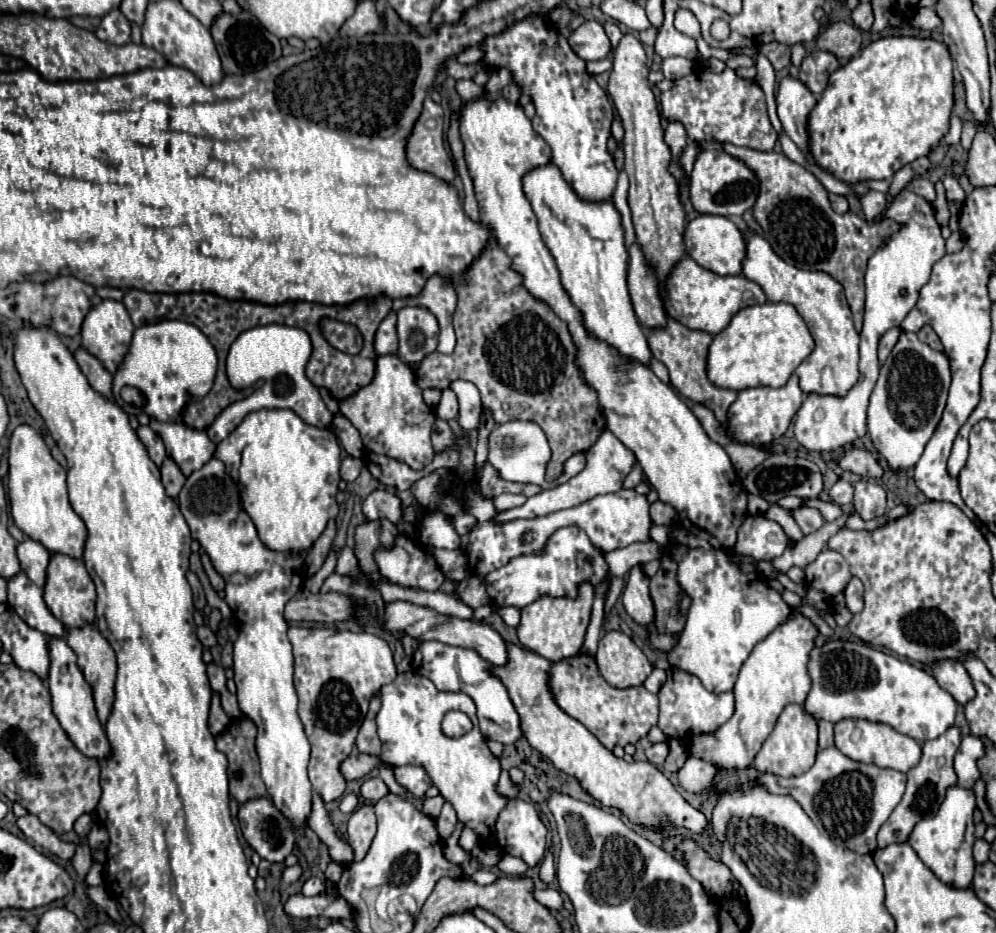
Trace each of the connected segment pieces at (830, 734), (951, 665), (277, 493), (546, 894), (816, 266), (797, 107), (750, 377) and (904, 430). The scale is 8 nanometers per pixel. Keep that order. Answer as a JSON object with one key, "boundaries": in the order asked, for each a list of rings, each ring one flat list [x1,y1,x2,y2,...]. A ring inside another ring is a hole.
{"boundaries":[[[818,720,820,728,820,748,828,748,834,744,834,724,828,720]],[[936,660,936,664,930,666,930,674,940,688,956,698,958,704,966,704,970,698,974,698,972,680,958,660]],[[256,410,246,414,244,420,226,436,226,440,216,446,216,458,226,464,228,474,238,482,242,506,252,516,264,546,272,550,306,552,324,532,328,520,338,514,336,492,342,460,338,438,330,430,304,424,304,420,292,410]],[[534,890,534,898,536,898,540,904,548,906,550,910,560,910,562,914,566,914,566,910,564,910,564,906,562,906,562,898,560,898,560,894,558,894,556,890,542,890,542,892,536,892,536,890]],[[722,144,722,150,742,160,758,178,760,194,752,212,772,250,784,262,800,270,820,270,840,282,844,286,844,294,854,316,854,326,860,332,864,314,866,262,872,252,876,252,876,248,896,232,896,222,890,218,880,218,868,224,854,212,836,214,820,180,804,166,788,160,784,154,758,152,752,148,738,148,734,144]],[[786,76,780,82,776,104,778,104,778,118,782,122,784,132,792,138,792,142,802,152,806,152,808,134,804,124,808,120,808,112,816,106,814,94,798,78]],[[756,304,740,310,732,322,714,336,708,350,708,378,720,388,744,390,752,386,780,388,814,350,814,338,792,304]],[[914,332,900,334,896,348,880,368,880,378,868,406,868,434,894,474,914,468,920,460,942,418,952,380,950,376,950,364,942,352,920,342]]]}

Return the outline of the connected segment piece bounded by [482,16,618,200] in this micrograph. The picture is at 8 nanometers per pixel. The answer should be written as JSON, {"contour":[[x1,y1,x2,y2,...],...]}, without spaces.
{"contour":[[532,16,516,22,502,34,486,38,482,46,486,50,484,62,496,68,506,66,514,74,514,82,522,86,522,92,532,96,536,106,534,130,552,148,552,162,562,170,572,188,584,200,610,198,618,178,614,160,606,150,614,112,606,92,586,72,586,62,568,48,566,38,550,30,540,16]]}

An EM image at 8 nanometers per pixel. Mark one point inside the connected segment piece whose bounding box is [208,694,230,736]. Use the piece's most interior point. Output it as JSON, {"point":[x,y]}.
{"point":[218,719]}

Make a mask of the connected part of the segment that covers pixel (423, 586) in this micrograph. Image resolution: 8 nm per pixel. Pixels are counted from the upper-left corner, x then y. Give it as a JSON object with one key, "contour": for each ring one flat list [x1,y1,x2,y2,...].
{"contour":[[398,534,390,548,378,548,374,562,380,576,396,586,416,590,438,590,444,582,436,560,426,554,414,540]]}

